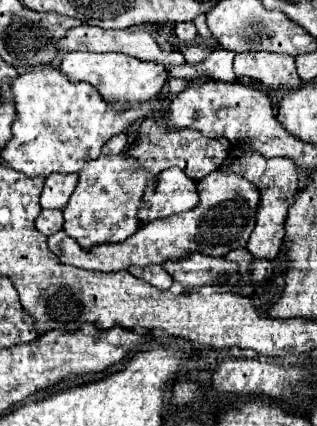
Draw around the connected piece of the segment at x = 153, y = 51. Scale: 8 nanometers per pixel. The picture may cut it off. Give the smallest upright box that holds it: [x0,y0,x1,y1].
[58,24,184,68]

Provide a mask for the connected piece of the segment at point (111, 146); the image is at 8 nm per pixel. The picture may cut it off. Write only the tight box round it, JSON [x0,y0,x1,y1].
[102,134,128,154]

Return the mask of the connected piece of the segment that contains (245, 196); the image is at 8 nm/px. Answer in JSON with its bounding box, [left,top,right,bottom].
[48,170,260,270]

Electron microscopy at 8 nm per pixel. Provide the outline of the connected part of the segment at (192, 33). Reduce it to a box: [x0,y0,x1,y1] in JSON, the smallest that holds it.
[176,22,200,44]

